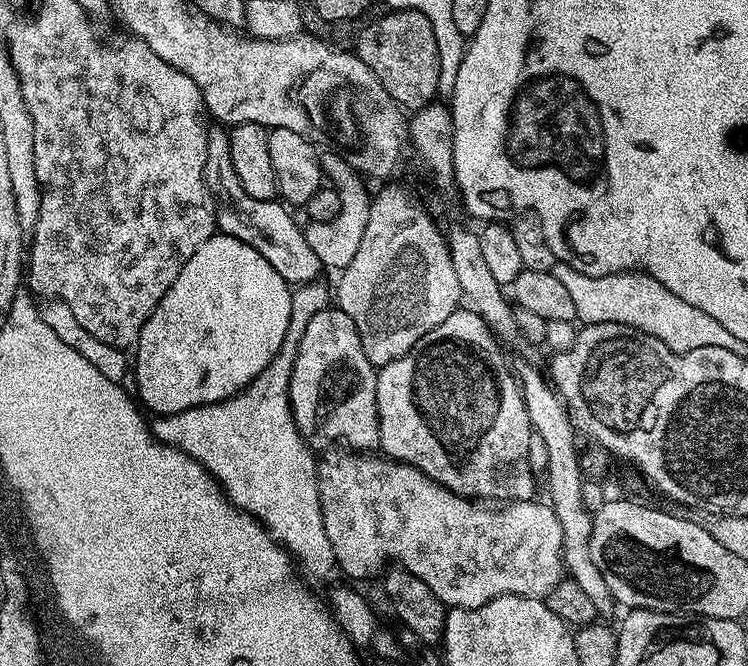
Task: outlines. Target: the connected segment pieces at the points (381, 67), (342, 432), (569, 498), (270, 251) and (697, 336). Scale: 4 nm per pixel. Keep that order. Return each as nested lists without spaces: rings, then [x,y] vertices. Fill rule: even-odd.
[[[388,10],[385,13],[361,30],[354,51],[366,66],[370,66],[378,82],[386,86],[390,98],[415,114],[433,103],[440,92],[440,59],[434,28],[430,26],[430,18],[418,14],[418,10]]]
[[[329,306],[321,310],[318,314],[314,314],[314,318],[310,318],[310,326],[306,326],[306,334],[302,334],[300,345],[296,351],[294,358],[294,366],[290,374],[290,382],[288,383],[288,402],[292,408],[292,418],[301,438],[307,442],[309,448],[319,450],[319,448],[332,448],[335,444],[349,444],[352,450],[372,450],[380,443],[380,419],[378,418],[378,406],[376,405],[376,373],[377,369],[366,358],[366,354],[362,350],[362,342],[358,330],[354,326],[354,322],[350,318],[350,314],[346,314],[339,306]]]
[[[520,364],[515,365],[514,375],[520,382],[520,393],[526,402],[526,414],[532,423],[533,433],[540,436],[546,446],[546,462],[548,463],[546,500],[552,505],[554,514],[558,518],[558,526],[562,526],[564,566],[567,575],[591,599],[596,613],[604,614],[614,608],[614,601],[610,594],[610,586],[606,586],[606,578],[602,578],[602,570],[598,570],[598,566],[594,566],[594,558],[590,558],[592,513],[586,510],[586,502],[582,502],[582,486],[586,473],[580,465],[580,452],[576,449],[578,433],[572,426],[572,419],[568,417],[568,407],[546,379],[545,373],[543,376],[532,364]]]
[[[220,126],[208,129],[204,181],[216,206],[216,227],[223,235],[238,238],[246,242],[246,246],[254,246],[254,250],[258,250],[258,254],[262,254],[262,258],[266,258],[266,262],[282,274],[289,286],[310,284],[321,279],[322,265],[318,254],[314,254],[314,250],[310,250],[304,241],[304,228],[296,225],[295,218],[288,213],[291,211],[283,203],[250,198],[250,194],[242,190],[242,182],[238,182],[234,164],[230,162],[228,132]]]
[[[556,263],[551,272],[574,302],[577,321],[585,324],[598,322],[618,322],[631,328],[642,330],[652,337],[664,341],[670,350],[676,353],[686,353],[698,350],[702,346],[729,347],[730,337],[724,327],[718,326],[710,314],[702,314],[690,302],[682,302],[676,294],[670,293],[666,286],[649,276],[635,270],[631,272],[616,272],[610,275],[587,276],[574,270],[568,264]]]

